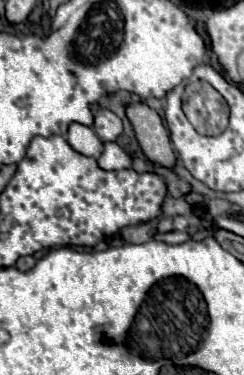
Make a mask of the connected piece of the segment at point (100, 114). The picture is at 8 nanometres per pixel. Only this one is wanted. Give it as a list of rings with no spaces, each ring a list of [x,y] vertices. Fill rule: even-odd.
[[[95,106],[93,116],[95,116],[93,130],[101,140],[105,140],[105,142],[111,140],[113,142],[123,132],[123,122],[111,110],[107,110],[103,106]]]

